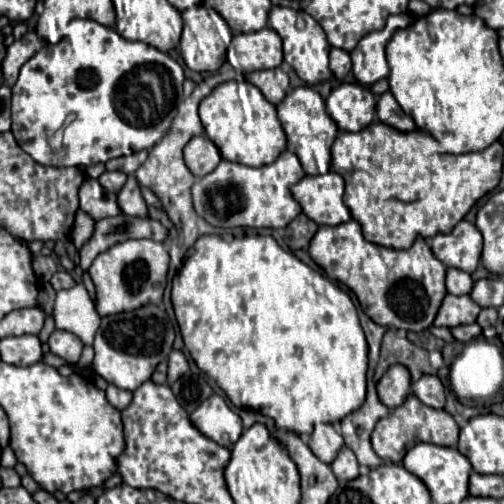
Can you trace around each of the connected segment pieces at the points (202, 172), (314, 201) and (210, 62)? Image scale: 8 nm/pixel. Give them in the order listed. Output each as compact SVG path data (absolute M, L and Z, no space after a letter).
M204 134L194 136L184 146L184 162L194 176L206 176L208 172L212 172L218 166L220 160L222 160L222 156L220 156L218 148Z
M336 172L324 176L304 176L290 188L302 212L318 226L338 226L350 220L350 212L342 202L344 180Z
M202 5L182 12L182 20L184 20L184 30L180 40L180 50L186 66L194 72L216 72L224 64L227 49L232 41L233 34L230 27L214 9Z

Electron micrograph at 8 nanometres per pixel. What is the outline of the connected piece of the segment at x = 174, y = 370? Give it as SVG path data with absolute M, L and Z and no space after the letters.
M172 350L168 358L168 384L176 382L184 372L188 372L188 362L180 350Z

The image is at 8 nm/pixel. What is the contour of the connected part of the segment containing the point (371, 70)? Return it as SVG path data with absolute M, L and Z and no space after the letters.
M396 14L390 16L384 30L366 34L358 46L350 52L352 56L352 72L360 84L372 86L374 82L388 78L390 68L386 64L386 44L390 42L390 36L394 36L396 30L406 28L414 22L410 14Z

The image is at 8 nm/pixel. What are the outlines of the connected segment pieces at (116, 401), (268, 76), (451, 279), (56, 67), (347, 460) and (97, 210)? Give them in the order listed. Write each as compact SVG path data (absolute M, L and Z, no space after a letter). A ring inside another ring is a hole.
M110 384L110 386L106 388L106 398L110 400L110 404L114 404L114 408L124 410L124 408L130 404L130 400L132 400L132 392L120 390L120 388L116 388L116 386Z
M282 68L260 70L250 74L250 82L264 94L264 98L272 104L282 102L288 92L288 74Z
M450 268L446 272L446 288L448 288L448 294L454 294L454 296L462 296L462 294L470 294L470 288L474 286L470 274L462 272L462 270L456 270L456 268Z
M72 20L68 26L68 32L62 36L62 40L58 44L46 44L40 52L36 52L20 68L20 76L18 76L16 84L12 86L12 134L18 140L20 148L42 166L90 166L90 164L98 164L98 162L108 162L118 156L128 156L138 150L148 150L168 132L168 128L176 116L176 106L182 100L182 82L184 82L184 72L182 72L180 64L176 60L172 60L168 54L164 54L148 44L142 44L142 42L128 42L116 30L106 28L94 20ZM56 130L64 132L64 146L60 152L50 152L48 138Z
M346 446L342 448L338 458L330 466L332 466L332 472L340 484L344 484L346 480L354 480L358 476L358 460L356 460L354 452Z
M86 178L79 188L79 208L90 214L94 220L102 220L106 216L118 216L122 210L118 206L118 198L114 192L106 192L98 180Z

